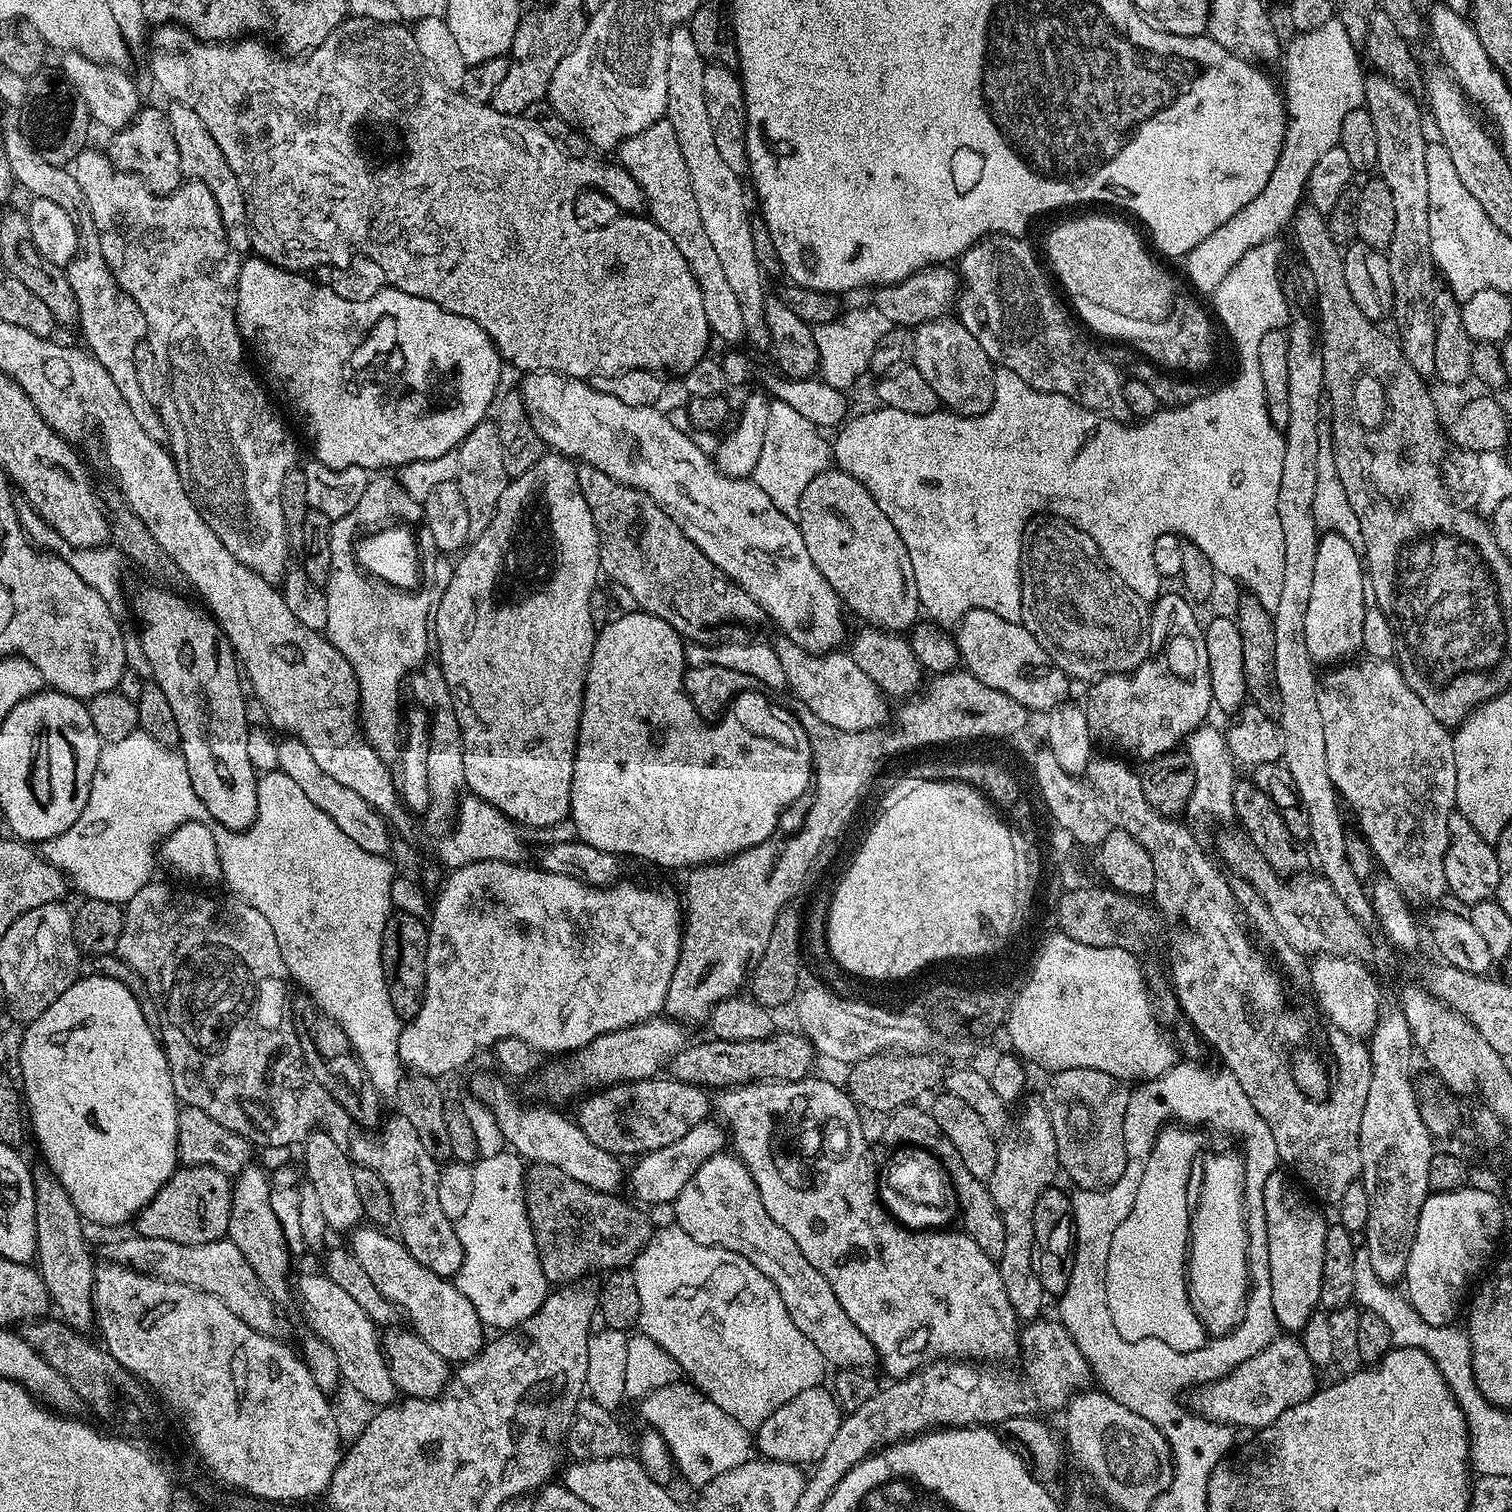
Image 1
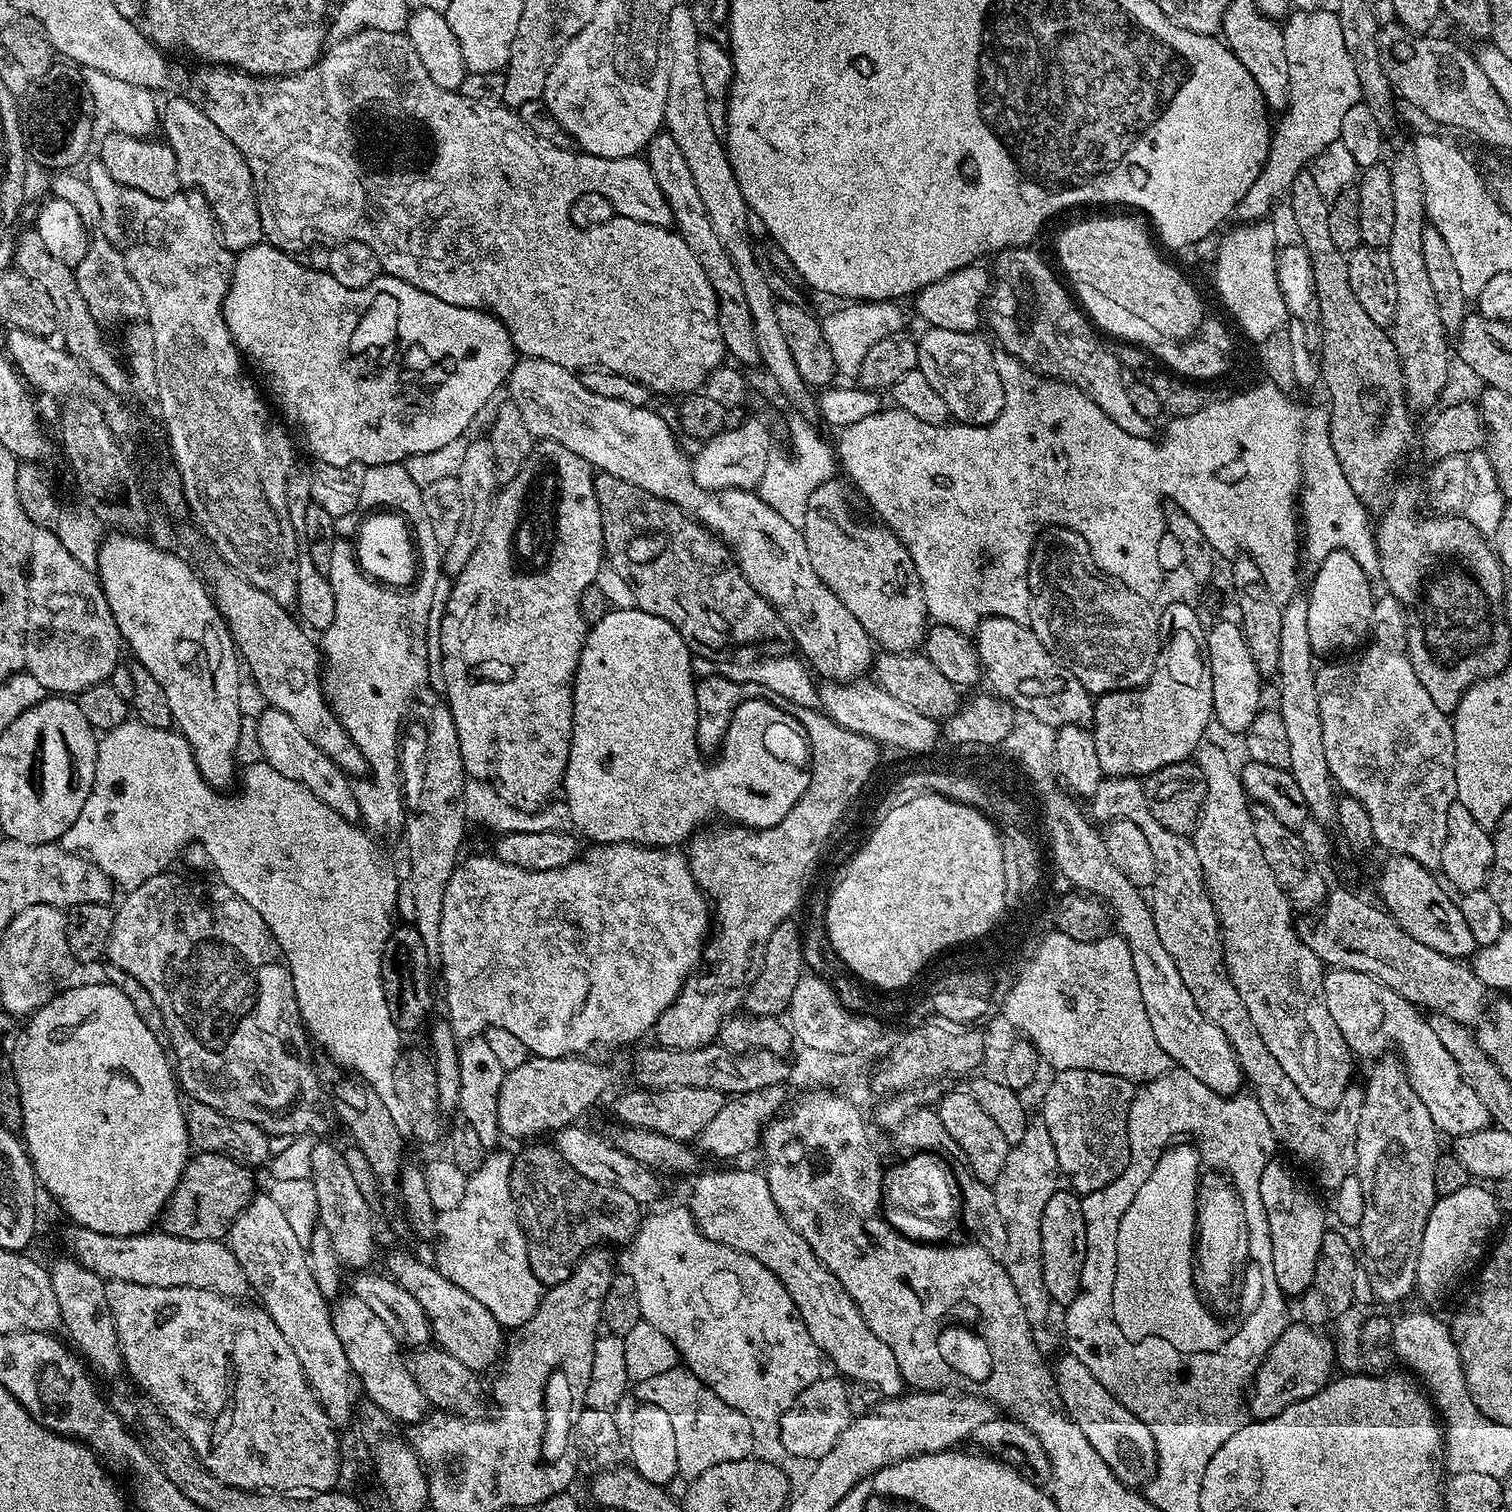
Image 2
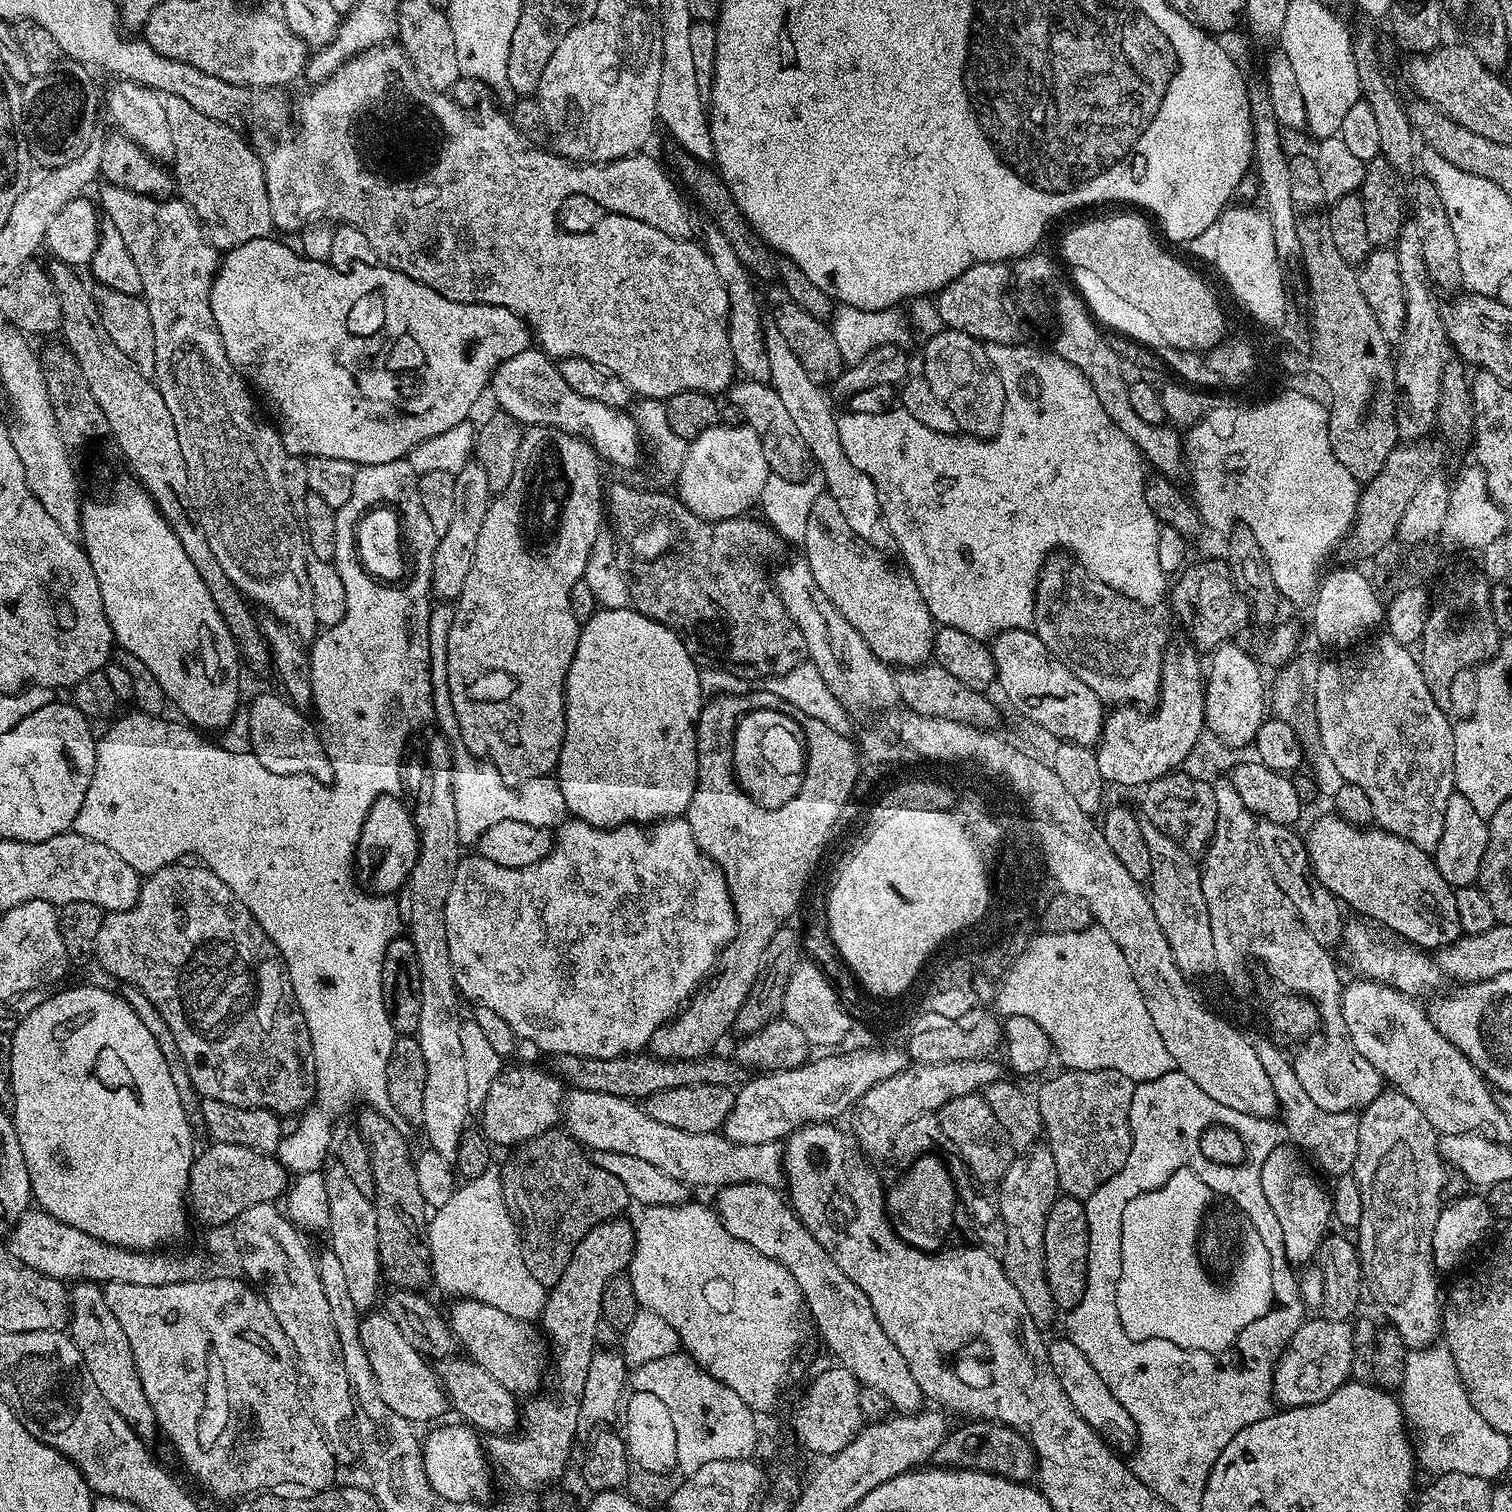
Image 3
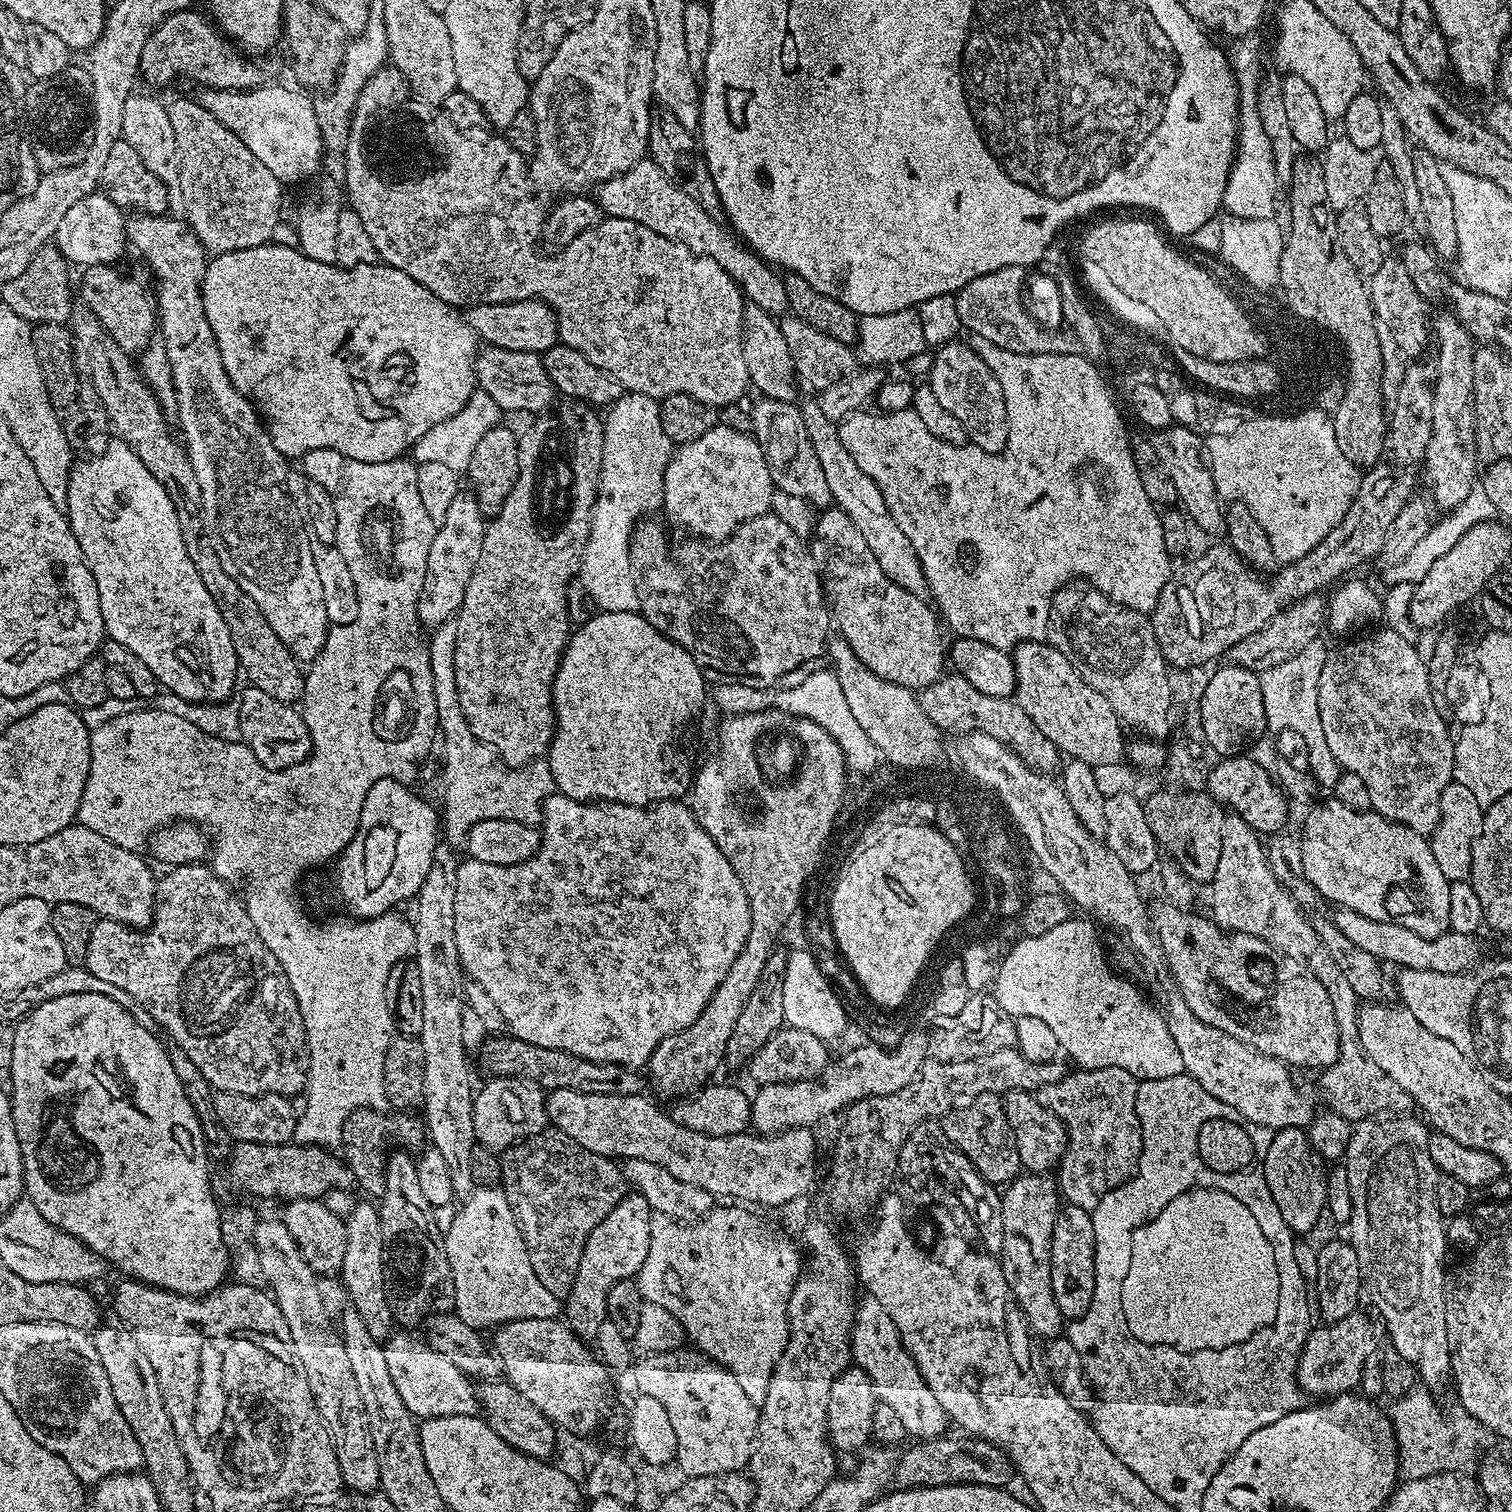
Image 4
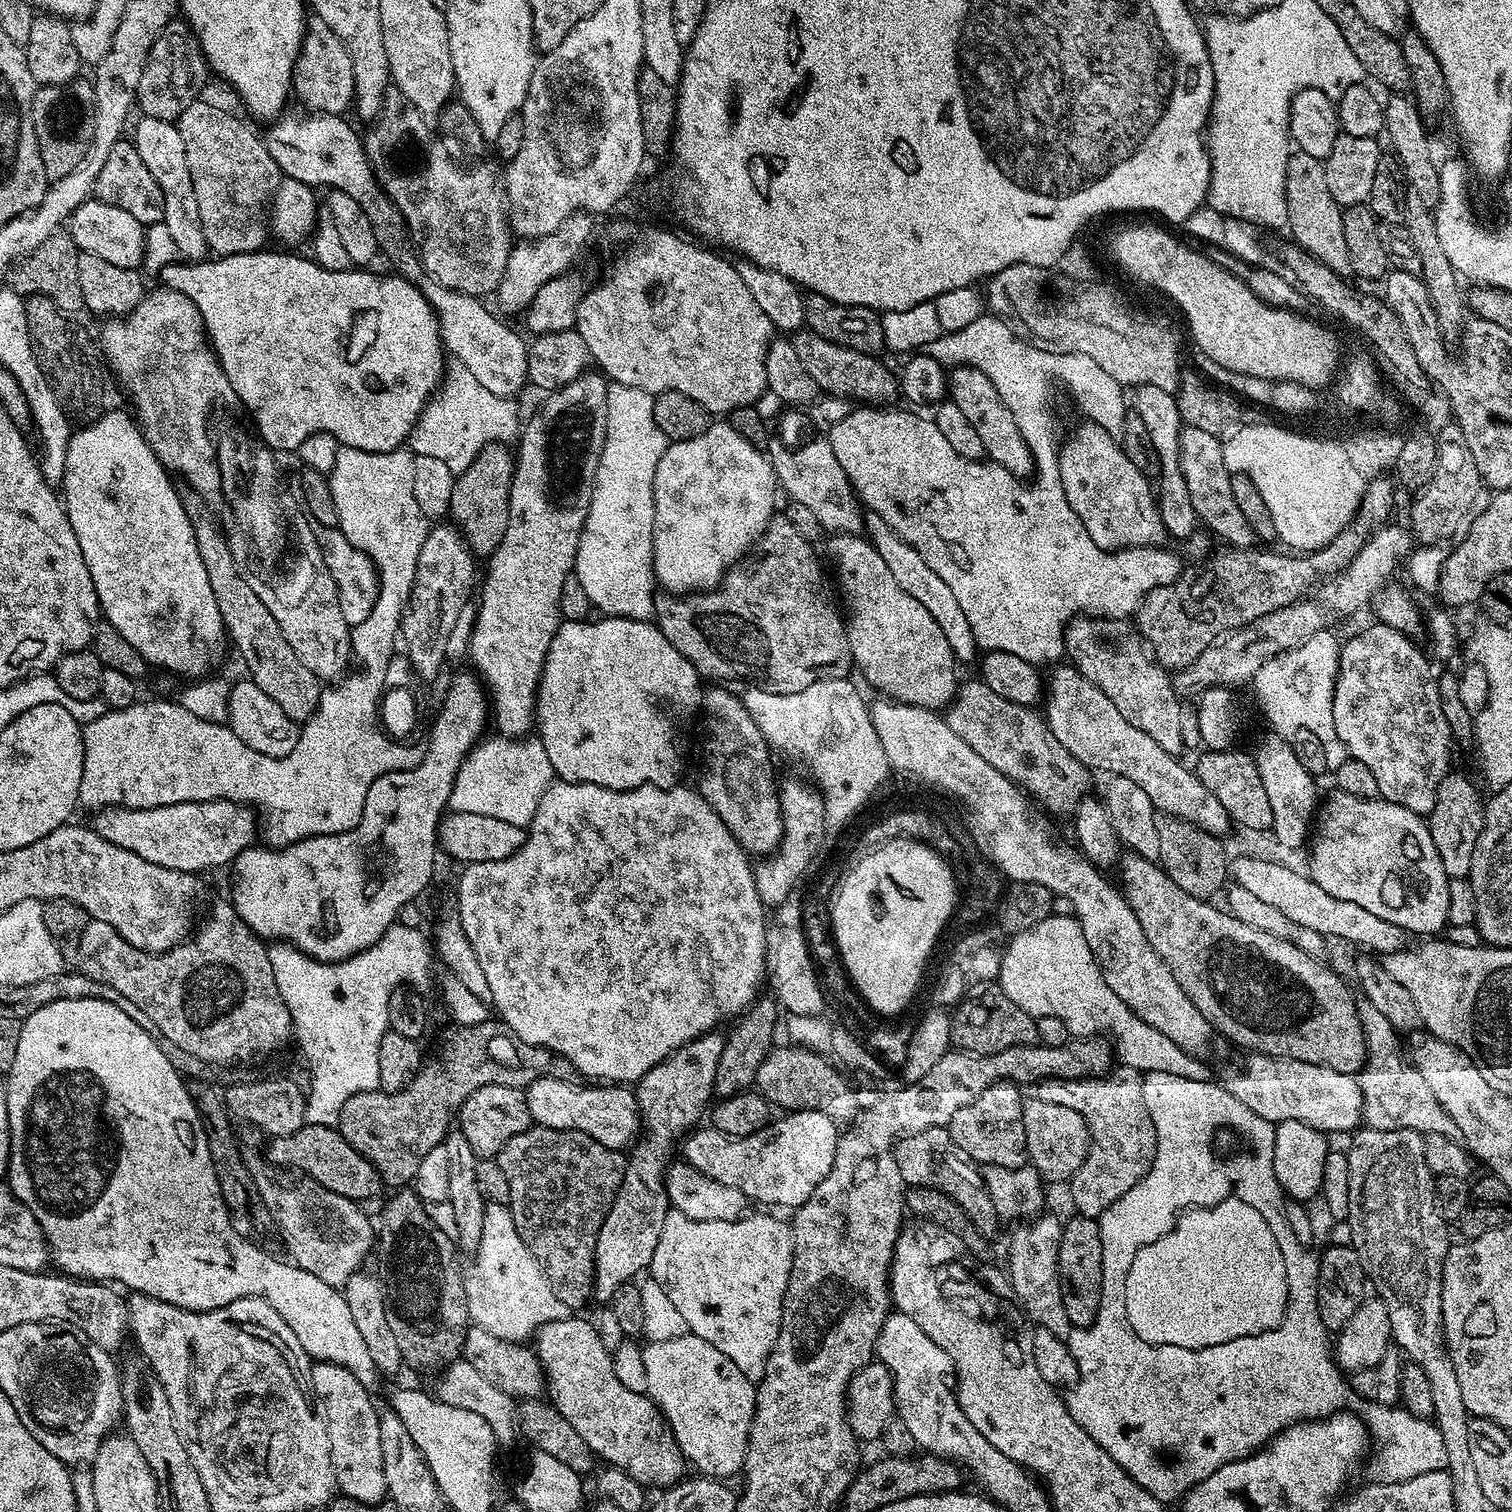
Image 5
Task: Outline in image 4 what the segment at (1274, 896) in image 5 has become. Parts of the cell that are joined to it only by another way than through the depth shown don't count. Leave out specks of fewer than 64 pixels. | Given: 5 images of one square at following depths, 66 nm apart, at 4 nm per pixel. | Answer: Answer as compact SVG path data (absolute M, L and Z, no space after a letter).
M1340 908L1337 913L1334 919L1338 930L1342 930L1342 934L1346 934L1346 938L1350 938L1354 946L1362 946L1366 954L1374 954L1374 958L1387 962L1389 965L1390 963L1400 964L1401 969L1462 972L1465 968L1481 963L1480 944L1473 934L1458 934L1449 930L1443 932L1438 938L1422 938L1422 934L1414 934L1414 930L1406 930L1406 926L1378 922L1374 918L1366 918L1366 914L1358 914L1349 908Z

